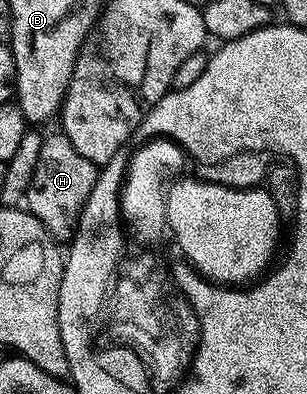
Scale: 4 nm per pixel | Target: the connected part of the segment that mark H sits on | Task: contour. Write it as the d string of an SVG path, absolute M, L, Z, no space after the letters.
M54 131L45 137L43 147L39 147L39 163L35 163L35 175L31 175L31 187L27 187L25 192L24 204L27 206L29 213L47 227L47 231L55 239L72 238L73 230L77 228L77 220L81 218L83 207L91 195L99 176L98 166L91 163L91 159L83 159L75 147L71 147L71 139L67 139L65 134L60 131Z

